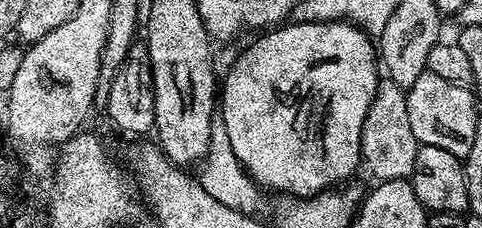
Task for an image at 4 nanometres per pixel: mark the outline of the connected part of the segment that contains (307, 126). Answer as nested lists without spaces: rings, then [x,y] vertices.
[[[302,19],[296,20],[296,25],[292,23],[283,23],[278,27],[272,28],[264,37],[259,37],[235,62],[231,65],[231,70],[227,73],[227,78],[222,78],[221,81],[221,123],[225,127],[225,131],[229,135],[229,147],[233,147],[233,155],[237,155],[237,159],[243,164],[243,170],[246,171],[247,176],[251,178],[252,182],[256,186],[262,187],[262,185],[268,185],[271,189],[280,189],[280,194],[290,195],[293,197],[314,197],[315,194],[330,190],[338,181],[343,181],[351,172],[354,171],[358,165],[361,165],[361,133],[363,131],[363,124],[365,123],[365,115],[369,111],[371,106],[371,100],[375,97],[375,90],[379,88],[379,82],[381,80],[380,74],[375,74],[375,65],[377,69],[377,49],[373,44],[372,38],[368,34],[364,33],[358,25],[352,25],[346,21],[305,21]]]

